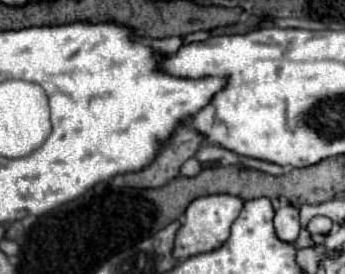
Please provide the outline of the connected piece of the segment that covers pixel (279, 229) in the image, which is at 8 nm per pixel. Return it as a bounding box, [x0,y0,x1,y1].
[274,203,300,243]

